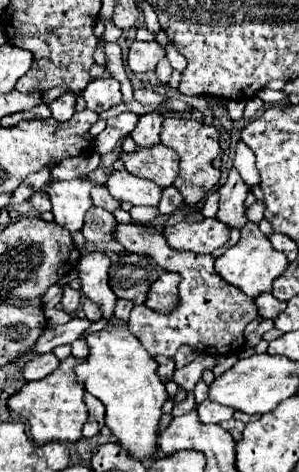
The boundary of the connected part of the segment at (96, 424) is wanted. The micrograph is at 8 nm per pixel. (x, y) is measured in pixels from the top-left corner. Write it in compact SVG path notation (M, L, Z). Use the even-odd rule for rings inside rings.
M86 394L84 396L84 402L88 406L88 420L86 420L86 426L82 426L82 436L84 438L92 438L100 432L100 428L104 426L104 406L98 398L94 398L92 394Z

